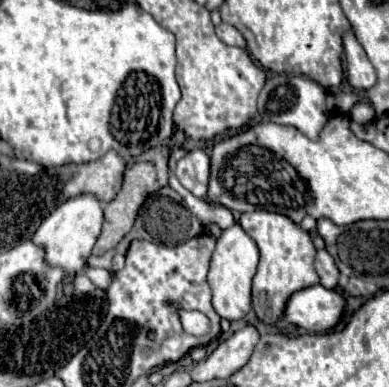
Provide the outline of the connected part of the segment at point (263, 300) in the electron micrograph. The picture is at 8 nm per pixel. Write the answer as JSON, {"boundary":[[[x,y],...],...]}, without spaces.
{"boundary":[[[268,211],[244,213],[240,217],[240,225],[256,241],[260,249],[258,273],[252,281],[252,305],[256,317],[264,325],[276,325],[284,317],[284,303],[288,303],[288,295],[294,295],[296,291],[318,283],[318,275],[314,271],[316,249],[312,245],[310,235],[302,231],[300,225],[292,223],[288,217],[280,213]]]}

